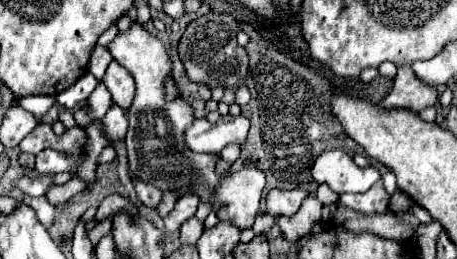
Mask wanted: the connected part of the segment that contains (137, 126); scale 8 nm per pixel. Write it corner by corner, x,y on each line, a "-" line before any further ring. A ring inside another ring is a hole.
133,22
133,26
125,32
119,34
111,44
109,50
113,54
113,58
125,66
135,84
137,84
137,92
131,108
127,110
127,118
129,118
129,130
125,136
125,144
127,144
127,160
129,160
129,174
135,176
141,182
149,182
153,186
157,186
161,192
175,192
177,196
185,196
185,194
197,194
201,202
211,202
213,212
217,212
219,220
229,220
233,222
237,228
251,228
253,226
253,218
259,214
259,200
265,188
265,174
255,168
255,166
245,166
237,172
223,172
219,174
215,170
219,156
211,154
211,152
193,152
187,148
185,144
185,132
187,128
193,124
195,116
193,116
193,106
187,102
185,96
175,96
173,100
167,100
167,82
173,80
173,62
163,46
161,40
157,40
155,36
151,36
149,32
145,32
141,26
137,26

